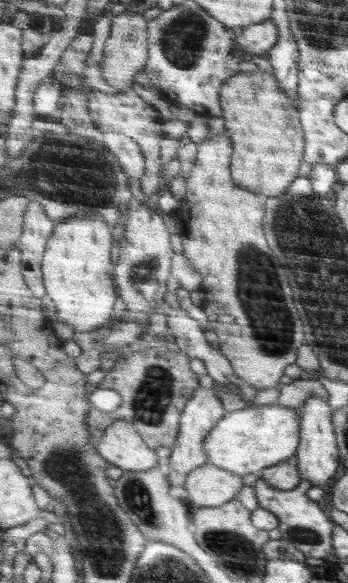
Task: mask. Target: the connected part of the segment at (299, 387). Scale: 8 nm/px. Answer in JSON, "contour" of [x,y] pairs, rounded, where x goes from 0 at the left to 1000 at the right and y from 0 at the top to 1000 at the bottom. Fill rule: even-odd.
{"contour":[[[874,643],[848,650],[836,659],[810,664],[810,678],[799,693],[836,702],[871,705],[882,688],[899,681],[922,681],[934,688],[951,684],[934,660],[914,652],[911,645]]]}

